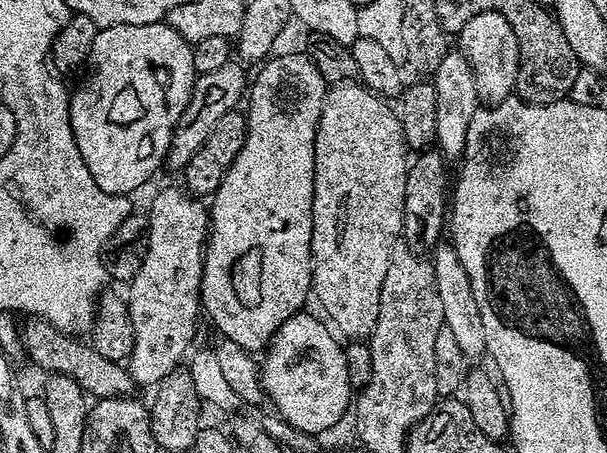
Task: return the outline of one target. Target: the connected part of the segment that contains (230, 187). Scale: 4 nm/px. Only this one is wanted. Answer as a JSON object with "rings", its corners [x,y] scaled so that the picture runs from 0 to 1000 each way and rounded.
{"rings":[[[501,115],[496,117],[470,117],[465,126],[456,126],[458,121],[450,121],[442,128],[428,146],[430,152],[423,161],[423,172],[415,172],[414,194],[407,205],[407,223],[410,214],[410,241],[407,238],[407,256],[404,263],[404,313],[400,316],[397,331],[390,342],[387,342],[387,351],[381,360],[381,369],[374,377],[374,386],[369,395],[364,397],[364,411],[357,415],[356,426],[349,428],[348,446],[351,444],[351,461],[348,453],[348,468],[344,470],[344,517],[341,521],[341,530],[338,534],[339,550],[344,552],[344,576],[339,587],[338,603],[338,664],[343,671],[344,691],[351,693],[351,711],[349,715],[354,724],[364,733],[362,742],[369,746],[372,753],[379,753],[381,757],[392,762],[394,768],[405,775],[418,775],[417,770],[425,770],[425,775],[435,773],[438,768],[440,755],[445,744],[448,744],[451,731],[455,731],[460,720],[470,711],[473,704],[479,704],[488,695],[488,691],[498,689],[504,680],[502,662],[511,662],[512,656],[512,631],[516,625],[516,589],[509,574],[509,547],[512,545],[512,483],[516,481],[516,318],[519,316],[519,298],[522,296],[522,274],[526,272],[526,254],[529,252],[529,238],[532,236],[532,227],[535,225],[535,210],[539,203],[539,183],[530,174],[526,166],[526,157],[516,146],[514,135],[509,132],[507,124]]]}

